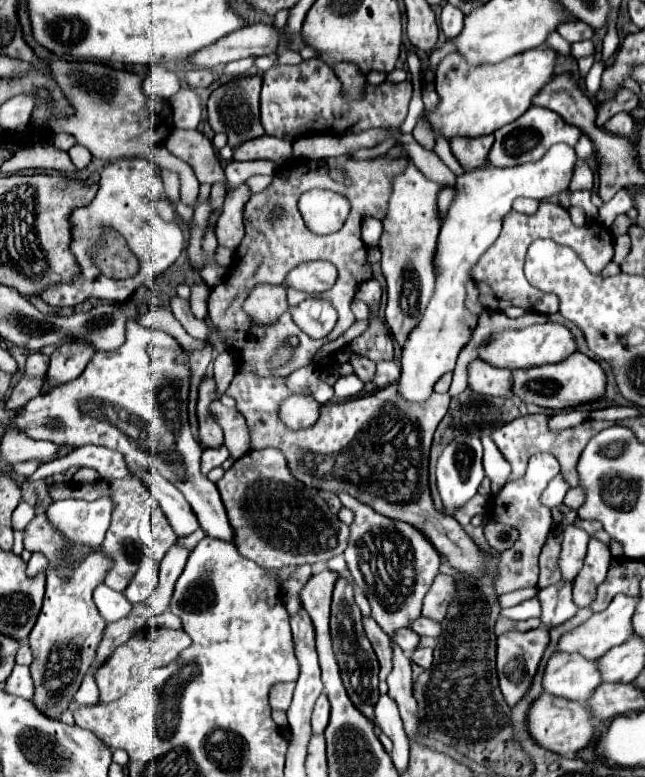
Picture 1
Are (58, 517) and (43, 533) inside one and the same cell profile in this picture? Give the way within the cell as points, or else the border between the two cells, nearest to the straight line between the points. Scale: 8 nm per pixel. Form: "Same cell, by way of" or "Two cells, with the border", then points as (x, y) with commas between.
Two cells, with the border (44, 514), (53, 526), (53, 529), (63, 536), (64, 545), (60, 548), (60, 561), (58, 562), (63, 568)

